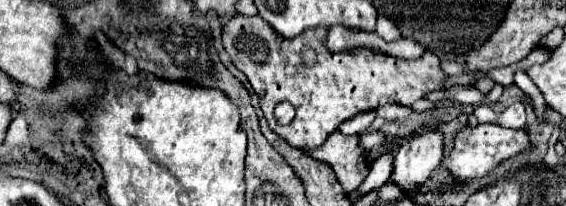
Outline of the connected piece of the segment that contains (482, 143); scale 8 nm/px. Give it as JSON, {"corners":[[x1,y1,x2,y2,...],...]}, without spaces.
{"corners":[[477,125,477,127,467,127,463,129,457,139,453,149,445,155,443,163,445,167,451,171,453,177,457,177,459,181,471,181,475,177,483,177,487,175,487,171,491,171,495,165,499,165,503,159,513,157,515,153,529,149,531,143,525,135,525,131,519,129,505,129,501,125]]}

